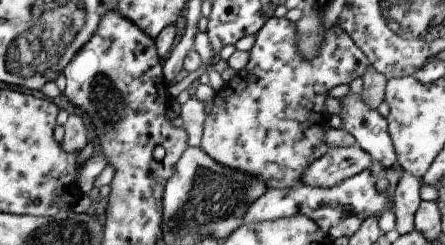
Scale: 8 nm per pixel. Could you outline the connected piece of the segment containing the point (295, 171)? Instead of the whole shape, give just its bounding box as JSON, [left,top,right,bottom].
[202,16,370,190]

